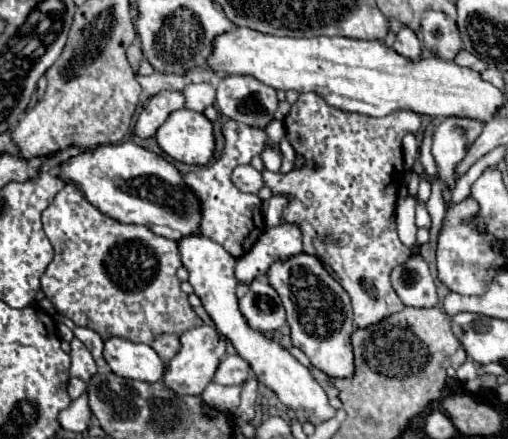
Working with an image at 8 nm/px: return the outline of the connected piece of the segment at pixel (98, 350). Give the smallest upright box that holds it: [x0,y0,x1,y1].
[57,315,107,367]

